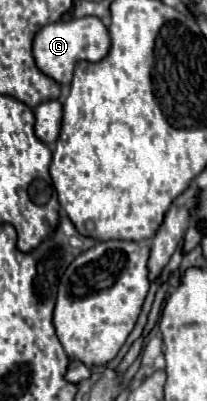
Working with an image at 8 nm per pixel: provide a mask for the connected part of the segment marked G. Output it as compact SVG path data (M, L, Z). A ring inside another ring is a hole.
M97 16L71 18L47 24L37 32L33 40L33 58L37 62L37 68L55 82L59 82L61 86L69 86L73 76L73 66L81 58L99 62L101 58L105 58L105 54L109 54L109 30Z

